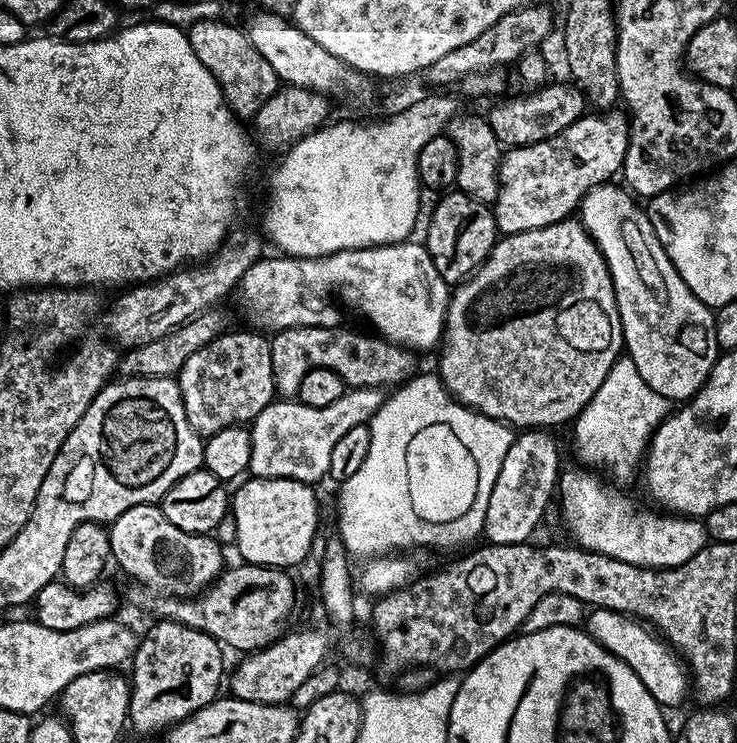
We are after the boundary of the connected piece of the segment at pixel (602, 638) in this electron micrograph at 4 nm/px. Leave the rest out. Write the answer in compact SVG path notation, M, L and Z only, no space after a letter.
M592 608L586 616L586 631L594 638L594 642L598 642L603 648L610 650L610 654L622 658L622 662L626 662L626 666L630 666L630 670L634 670L634 674L638 674L638 678L642 678L642 686L646 686L646 690L650 690L650 694L659 702L661 708L671 710L671 708L679 706L682 661L679 655L651 627L645 626L631 616L625 616L622 612L615 612L609 608Z

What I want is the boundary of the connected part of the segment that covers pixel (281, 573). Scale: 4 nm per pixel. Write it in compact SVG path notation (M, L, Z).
M247 562L237 563L237 568L225 567L224 571L200 593L199 596L189 599L188 616L186 622L194 630L205 632L219 640L221 645L237 648L240 654L258 652L269 644L275 644L285 635L284 623L292 616L296 608L296 584L291 580L287 571L278 568L263 568L260 564Z

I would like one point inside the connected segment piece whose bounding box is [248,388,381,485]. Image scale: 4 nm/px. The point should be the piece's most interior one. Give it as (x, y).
(290, 440)

